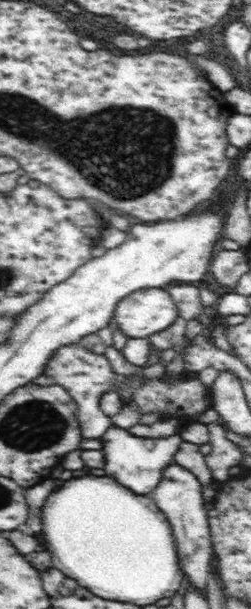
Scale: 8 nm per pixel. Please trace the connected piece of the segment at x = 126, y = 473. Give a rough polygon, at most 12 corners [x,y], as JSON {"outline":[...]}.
{"outline":[[110,426],[105,475],[149,495],[181,437],[140,439]]}

